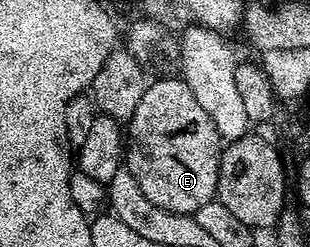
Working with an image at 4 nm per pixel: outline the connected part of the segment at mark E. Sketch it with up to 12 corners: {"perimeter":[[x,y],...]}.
{"perimeter":[[183,79],[151,82],[124,165],[154,205],[215,200],[222,140]]}

